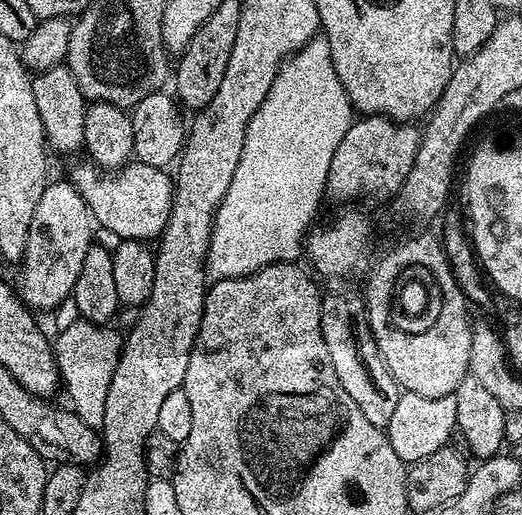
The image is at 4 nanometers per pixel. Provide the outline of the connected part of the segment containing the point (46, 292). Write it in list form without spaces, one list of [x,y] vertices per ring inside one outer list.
[[[47,183],[40,206],[36,206],[36,214],[32,214],[32,226],[20,261],[22,285],[17,285],[16,291],[27,308],[54,308],[71,299],[76,278],[80,278],[80,266],[84,266],[84,254],[88,254],[95,239],[94,232],[96,221],[90,215],[90,207],[73,184]]]

